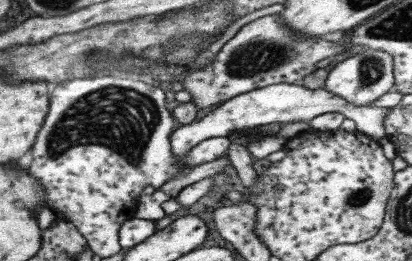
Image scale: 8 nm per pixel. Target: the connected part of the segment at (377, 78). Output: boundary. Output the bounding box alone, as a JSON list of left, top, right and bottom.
[322,48,393,106]

